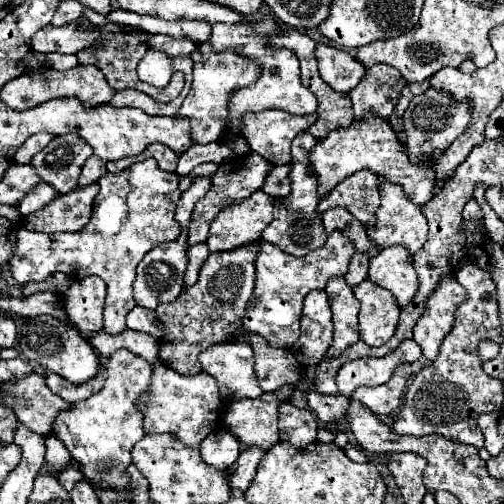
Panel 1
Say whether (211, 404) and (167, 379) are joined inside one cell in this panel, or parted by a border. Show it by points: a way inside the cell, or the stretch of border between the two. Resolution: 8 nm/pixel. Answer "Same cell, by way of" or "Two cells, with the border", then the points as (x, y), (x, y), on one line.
Same cell, by way of (208, 396)

